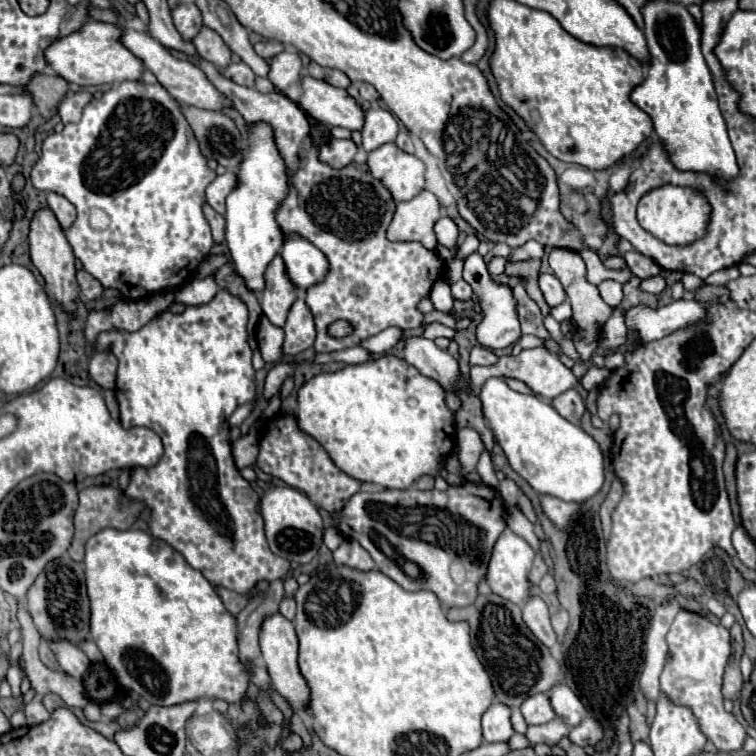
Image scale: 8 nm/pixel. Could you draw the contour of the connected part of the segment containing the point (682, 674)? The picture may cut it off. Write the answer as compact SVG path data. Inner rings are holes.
M679 610L675 616L665 642L669 646L669 658L661 672L661 694L669 698L671 704L685 706L693 712L699 722L701 732L717 746L719 752L737 752L745 742L745 728L737 722L733 714L723 708L725 696L721 692L721 680L725 664L731 656L731 636L725 626L717 626L703 618L701 614Z

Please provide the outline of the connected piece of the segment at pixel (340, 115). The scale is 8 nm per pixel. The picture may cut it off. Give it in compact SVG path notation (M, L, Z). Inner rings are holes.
M311 76L303 78L303 98L299 106L323 122L325 126L341 126L349 130L363 130L365 112L359 102L347 94L343 88L335 88L323 80Z

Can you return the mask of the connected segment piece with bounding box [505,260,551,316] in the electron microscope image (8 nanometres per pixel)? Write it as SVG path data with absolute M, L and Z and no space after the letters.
M523 260L523 262L507 262L505 272L507 272L509 276L525 278L525 290L527 290L527 294L529 294L533 300L539 300L539 298L541 298L541 314L543 314L543 316L549 316L551 308L545 304L543 294L539 292L539 286L537 286L539 268L541 268L541 260Z

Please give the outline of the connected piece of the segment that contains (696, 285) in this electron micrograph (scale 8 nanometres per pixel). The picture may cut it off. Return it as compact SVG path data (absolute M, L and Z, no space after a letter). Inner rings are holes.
M683 274L681 282L683 282L683 288L685 288L685 294L687 296L693 294L695 290L699 290L701 286L705 286L705 282L699 276L693 276L693 274Z

